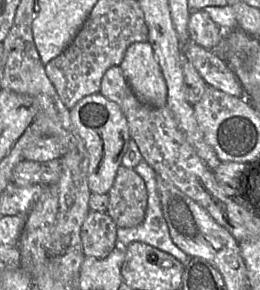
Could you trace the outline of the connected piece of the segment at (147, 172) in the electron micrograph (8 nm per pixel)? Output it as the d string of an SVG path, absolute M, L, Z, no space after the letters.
M143 160L134 169L146 184L148 195L146 215L144 221L138 226L118 227L116 243L123 246L128 246L133 242L144 243L172 255L186 265L192 257L183 252L170 236L157 193L157 173Z

